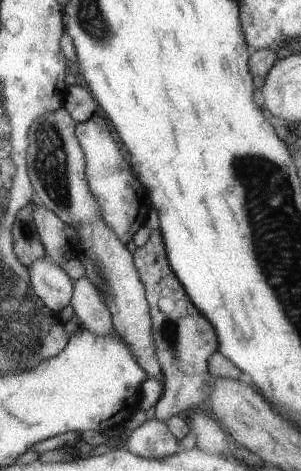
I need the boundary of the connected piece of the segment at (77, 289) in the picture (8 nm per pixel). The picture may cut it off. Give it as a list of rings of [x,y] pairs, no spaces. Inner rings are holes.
[[[82,276],[73,281],[70,305],[77,316],[79,327],[99,337],[113,332],[105,302],[87,277]]]

